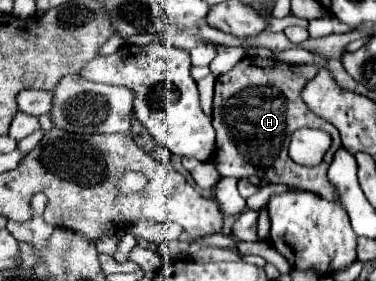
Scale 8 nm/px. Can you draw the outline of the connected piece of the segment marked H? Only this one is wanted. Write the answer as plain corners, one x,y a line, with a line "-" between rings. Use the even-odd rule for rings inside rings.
243,57
227,75
221,75
219,79
217,79
217,83
215,83
215,101
213,101
213,127
215,127
215,131
217,131
217,153
219,153
219,173
223,175
223,177
251,177
251,175
255,175
255,177
259,177
259,179
263,179
263,181
267,181
267,183
283,183
283,185
289,185
289,187
297,187
297,189
309,189
309,191
313,191
313,193
317,193
317,195
321,195
321,197
325,197
325,199
333,199
335,201
335,187
325,187
325,185
329,185
329,181
327,181
327,167
329,167
329,163
331,163
331,157
333,157
333,153
335,153
335,149
337,147
341,147
341,139
339,139
339,131
337,131
337,127
335,125
331,125
331,123
327,123
325,119
321,119
319,115
315,115
315,113
311,113
311,109
305,105
305,101
301,99
301,89
315,77
317,73
315,73
315,69
313,67
307,67
307,65
287,65
287,63
283,63
283,61
277,61
277,59
259,59
259,57
-
299,127
321,127
323,131
327,131
329,135
331,135
331,147
329,147
329,151
327,151
327,157
319,163
319,165
315,165
315,167
293,167
293,161
289,159
289,153
287,153
287,149
289,149
289,137
291,137
291,133
295,131
295,129
299,129

